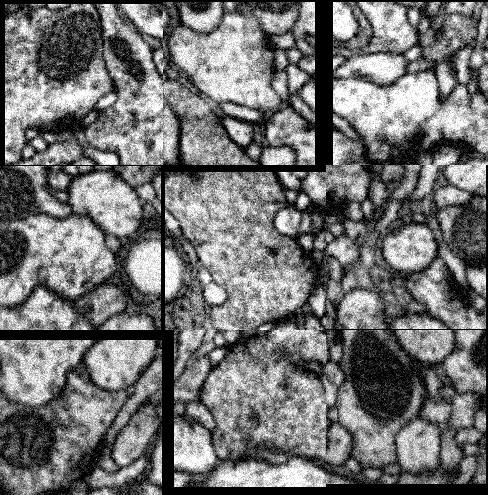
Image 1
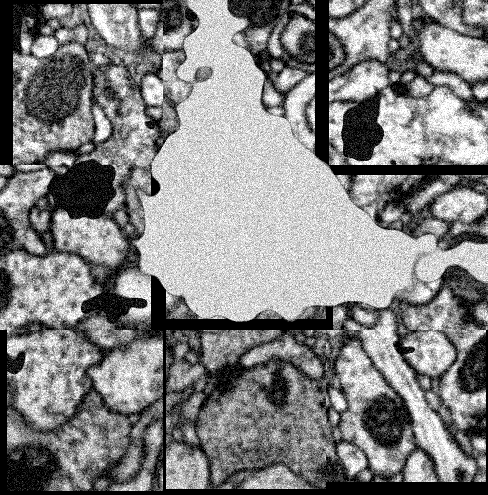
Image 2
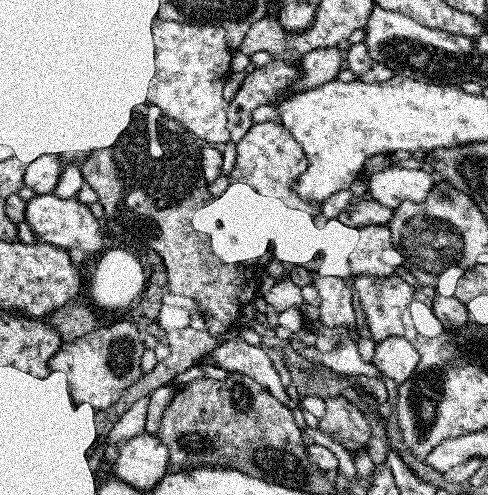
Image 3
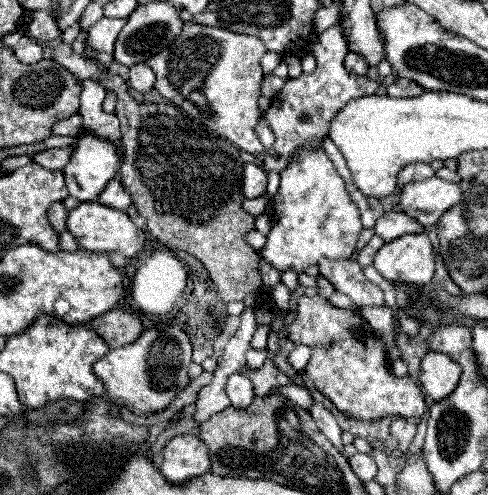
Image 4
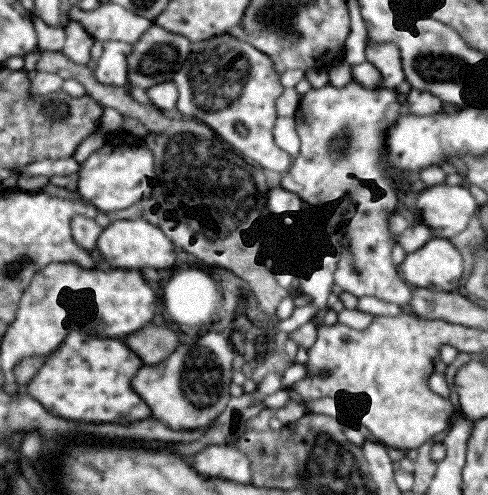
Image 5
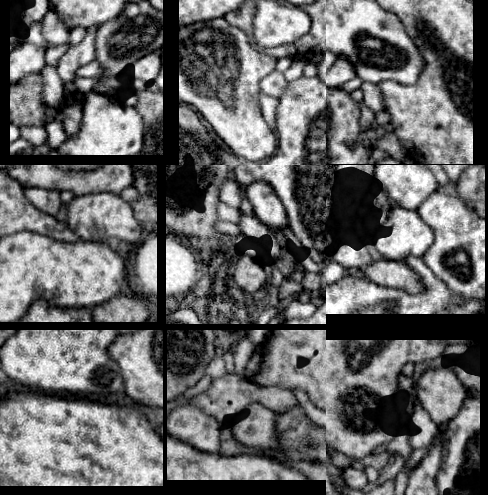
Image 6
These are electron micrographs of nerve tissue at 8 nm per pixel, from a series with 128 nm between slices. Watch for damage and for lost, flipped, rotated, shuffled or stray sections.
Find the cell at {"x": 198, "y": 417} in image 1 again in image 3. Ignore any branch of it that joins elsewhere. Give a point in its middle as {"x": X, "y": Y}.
{"x": 162, "y": 397}

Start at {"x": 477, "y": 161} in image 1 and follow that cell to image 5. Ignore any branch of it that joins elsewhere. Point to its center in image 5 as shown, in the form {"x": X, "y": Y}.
{"x": 447, "y": 209}

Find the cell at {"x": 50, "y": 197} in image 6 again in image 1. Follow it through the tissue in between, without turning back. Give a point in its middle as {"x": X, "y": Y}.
{"x": 60, "y": 181}

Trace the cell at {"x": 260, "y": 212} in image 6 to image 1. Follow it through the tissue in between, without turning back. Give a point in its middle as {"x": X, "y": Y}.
{"x": 242, "y": 133}

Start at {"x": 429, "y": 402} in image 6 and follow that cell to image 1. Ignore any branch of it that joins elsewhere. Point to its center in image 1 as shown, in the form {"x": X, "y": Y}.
{"x": 425, "y": 334}

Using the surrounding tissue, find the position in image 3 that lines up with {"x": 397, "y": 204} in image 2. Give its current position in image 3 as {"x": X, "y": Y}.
{"x": 350, "y": 184}

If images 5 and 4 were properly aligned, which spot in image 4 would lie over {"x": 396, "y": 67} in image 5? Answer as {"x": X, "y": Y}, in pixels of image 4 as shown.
{"x": 372, "y": 56}

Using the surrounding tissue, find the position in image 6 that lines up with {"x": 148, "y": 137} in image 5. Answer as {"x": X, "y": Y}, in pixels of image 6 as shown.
{"x": 131, "y": 109}

